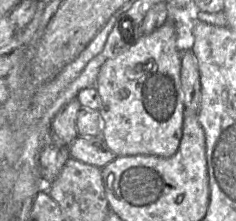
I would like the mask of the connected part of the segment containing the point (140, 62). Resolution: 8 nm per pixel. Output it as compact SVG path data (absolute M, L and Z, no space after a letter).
M168 17L161 27L150 34L141 35L133 46L102 65L95 84L101 97L101 137L116 157L151 155L168 158L177 152L183 134L185 108L181 84L181 54L175 26Z

